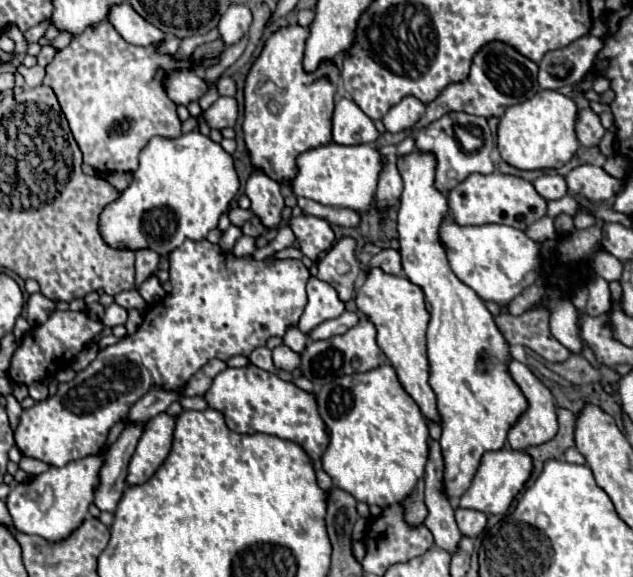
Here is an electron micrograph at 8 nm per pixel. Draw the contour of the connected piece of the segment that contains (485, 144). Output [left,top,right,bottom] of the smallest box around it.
[415,113,495,193]

